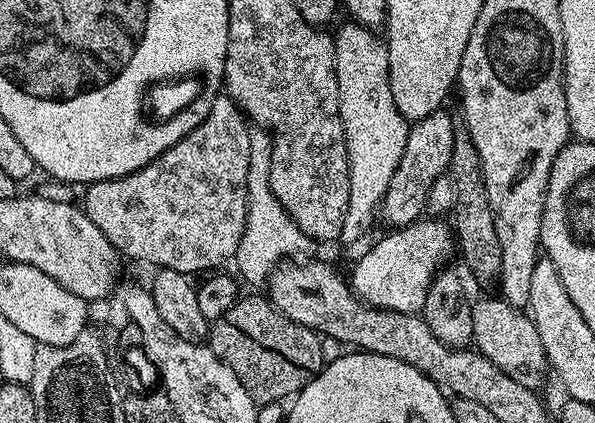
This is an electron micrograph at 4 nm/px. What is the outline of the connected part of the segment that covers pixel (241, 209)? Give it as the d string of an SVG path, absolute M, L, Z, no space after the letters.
M242 111L226 116L234 116L234 126L238 126L234 128L234 136L228 138L230 142L226 142L226 148L230 148L232 152L224 156L230 162L226 167L200 168L198 160L190 162L190 154L184 152L186 146L178 141L160 157L154 158L138 171L126 174L123 179L89 183L83 189L85 192L82 207L85 214L90 218L90 222L94 222L94 226L98 226L98 230L102 230L102 234L106 234L117 252L127 259L129 256L130 259L141 260L144 264L156 264L157 269L169 268L185 274L211 273L221 267L219 264L224 264L227 260L229 263L235 257L248 209L246 166L250 158L250 124Z

